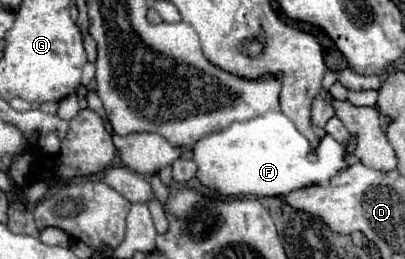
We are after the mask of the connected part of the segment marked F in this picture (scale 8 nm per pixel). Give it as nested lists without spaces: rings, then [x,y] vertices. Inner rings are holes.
[[[267,112],[267,114],[257,116],[253,120],[247,120],[247,122],[235,122],[221,132],[215,132],[215,134],[201,138],[193,146],[193,160],[199,166],[199,172],[197,172],[199,182],[219,190],[219,194],[263,198],[263,196],[283,196],[283,194],[289,194],[293,190],[299,190],[305,186],[315,186],[315,184],[327,186],[335,174],[343,172],[349,166],[347,156],[355,152],[355,146],[357,146],[355,136],[349,136],[349,142],[345,146],[345,144],[337,142],[331,134],[325,134],[319,140],[319,144],[313,148],[309,144],[309,140],[295,128],[295,124],[283,112]],[[309,154],[315,154],[317,160],[311,162],[307,158]]]

